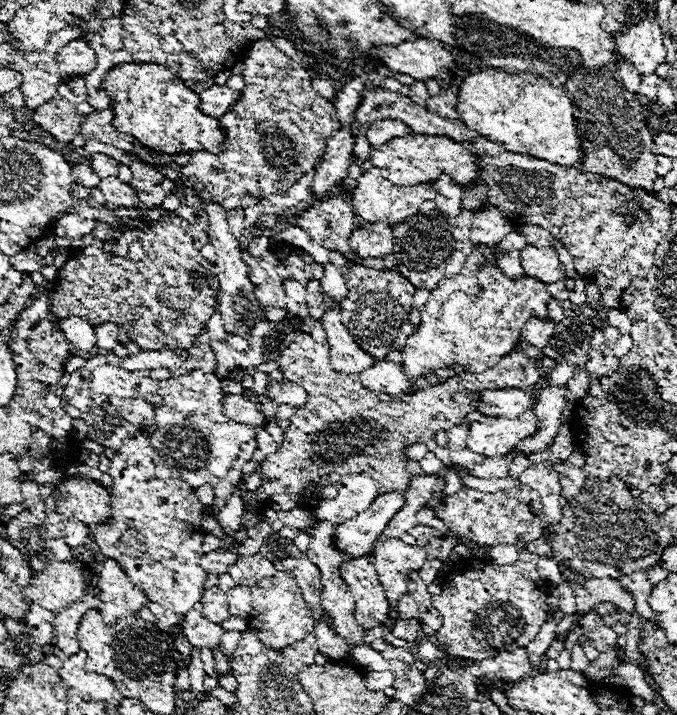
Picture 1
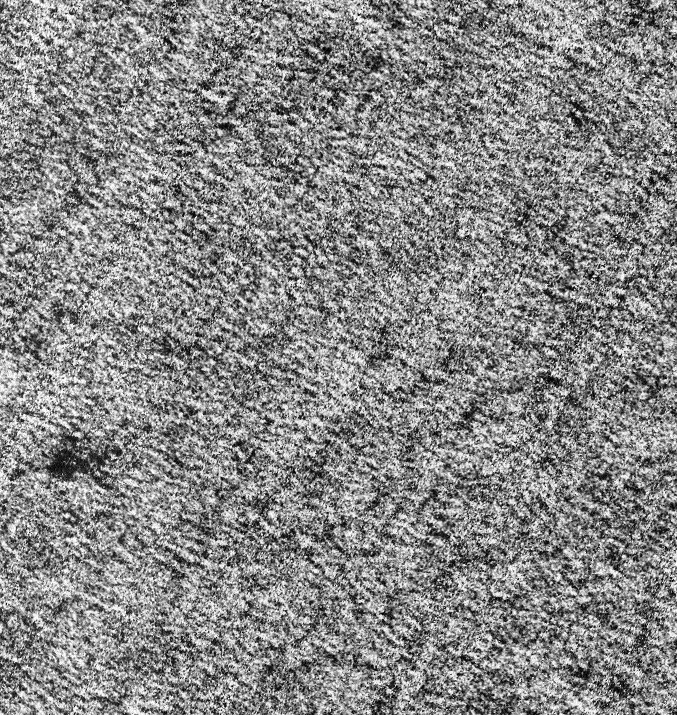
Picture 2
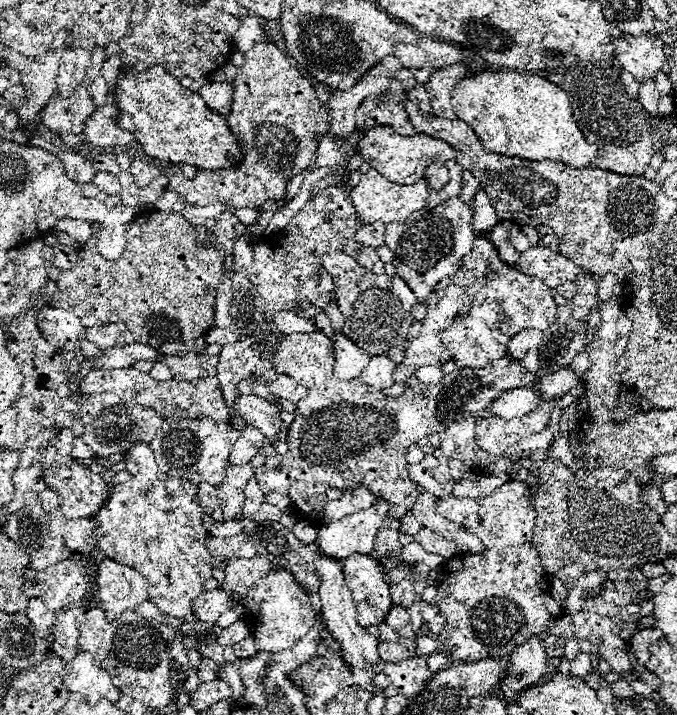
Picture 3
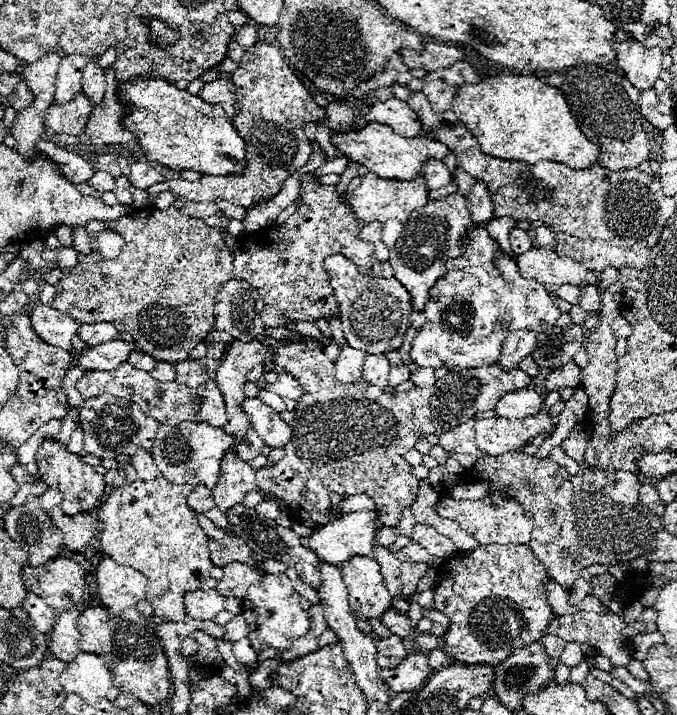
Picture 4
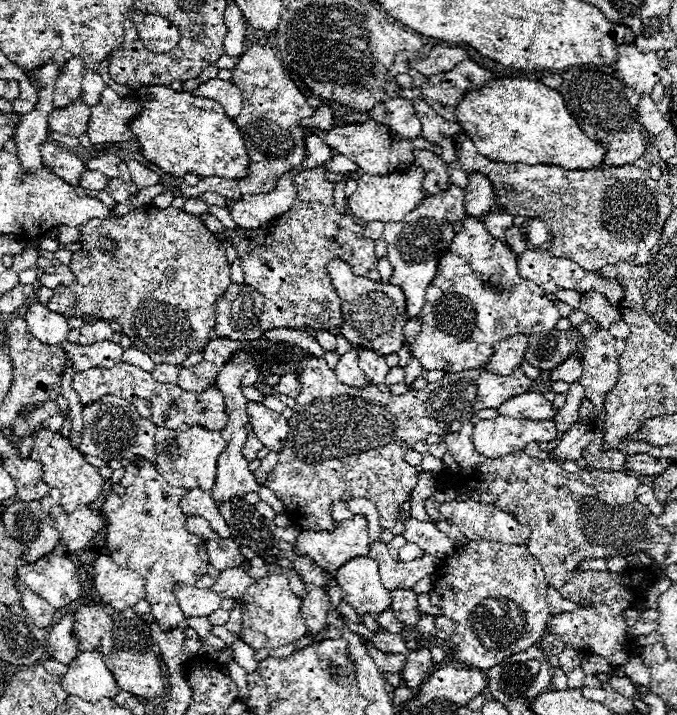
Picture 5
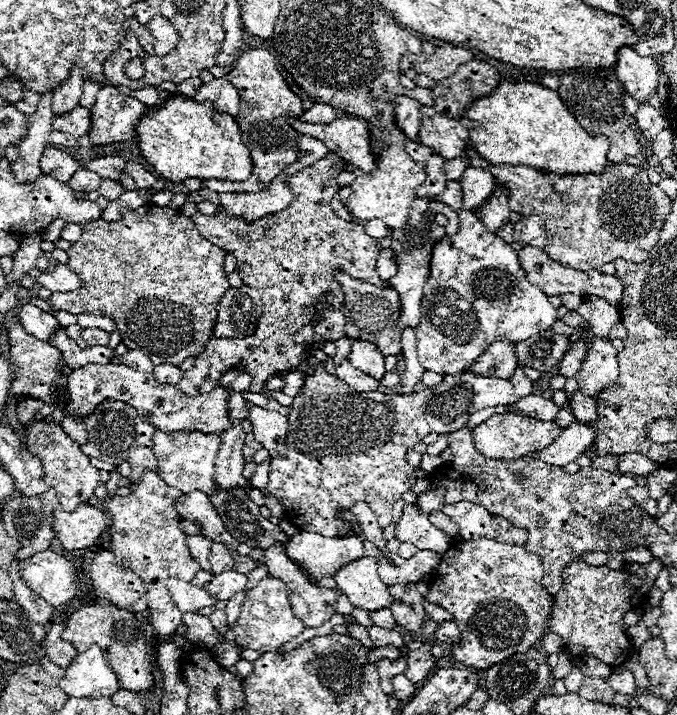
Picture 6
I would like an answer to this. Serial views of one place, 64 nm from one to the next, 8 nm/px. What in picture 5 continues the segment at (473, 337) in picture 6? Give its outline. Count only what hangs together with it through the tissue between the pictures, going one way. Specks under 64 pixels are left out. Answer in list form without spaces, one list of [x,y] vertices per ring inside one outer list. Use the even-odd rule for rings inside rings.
[[[464,216],[462,230],[454,236],[448,252],[440,256],[440,272],[436,280],[428,286],[426,304],[422,308],[422,330],[412,346],[412,354],[420,360],[424,370],[442,370],[442,372],[464,372],[470,368],[480,368],[488,356],[490,348],[514,334],[534,336],[556,326],[560,320],[556,304],[548,300],[544,290],[534,282],[520,276],[516,266],[516,254],[486,232],[484,224],[472,216]]]

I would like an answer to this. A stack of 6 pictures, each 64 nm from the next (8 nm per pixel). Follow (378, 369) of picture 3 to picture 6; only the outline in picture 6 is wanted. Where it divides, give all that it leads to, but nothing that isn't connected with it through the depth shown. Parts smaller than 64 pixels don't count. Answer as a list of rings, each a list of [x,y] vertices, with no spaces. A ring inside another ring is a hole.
[[[352,340],[348,360],[352,360],[354,368],[360,368],[362,372],[368,372],[370,376],[374,376],[378,380],[386,374],[382,352],[366,340]]]

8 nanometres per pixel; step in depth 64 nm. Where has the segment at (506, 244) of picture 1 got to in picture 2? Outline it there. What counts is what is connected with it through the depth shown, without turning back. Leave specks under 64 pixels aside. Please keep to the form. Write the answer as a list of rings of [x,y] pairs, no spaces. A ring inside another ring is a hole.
[[[511,224],[507,227],[505,233],[506,236],[508,236],[508,240],[510,240],[510,243],[523,249],[528,246],[528,239],[523,231],[522,226],[516,226],[516,224]]]

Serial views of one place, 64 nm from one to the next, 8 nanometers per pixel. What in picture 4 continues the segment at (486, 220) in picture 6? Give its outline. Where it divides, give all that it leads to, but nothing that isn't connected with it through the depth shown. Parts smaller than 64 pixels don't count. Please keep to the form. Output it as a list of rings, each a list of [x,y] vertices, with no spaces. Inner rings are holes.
[[[502,216],[502,218],[492,218],[484,228],[488,230],[488,234],[498,242],[498,246],[504,250],[504,252],[508,252],[510,256],[514,256],[514,252],[512,252],[512,248],[510,248],[510,242],[508,242],[508,234],[510,234],[510,230],[516,226],[516,222],[512,220],[512,218],[508,218],[508,216]]]

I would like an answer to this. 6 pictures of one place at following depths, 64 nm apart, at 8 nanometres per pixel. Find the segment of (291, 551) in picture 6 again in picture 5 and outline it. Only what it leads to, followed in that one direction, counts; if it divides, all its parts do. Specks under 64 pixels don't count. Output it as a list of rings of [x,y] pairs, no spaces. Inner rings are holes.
[[[356,514],[352,520],[340,522],[334,532],[300,532],[296,538],[296,554],[310,556],[326,572],[336,572],[340,564],[356,556],[366,556],[368,544],[368,522]]]

